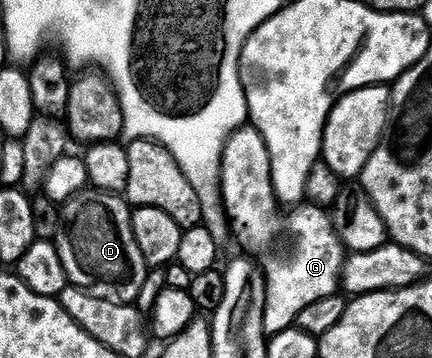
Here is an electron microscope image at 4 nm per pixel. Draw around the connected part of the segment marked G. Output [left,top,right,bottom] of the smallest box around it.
[266,206,346,334]

